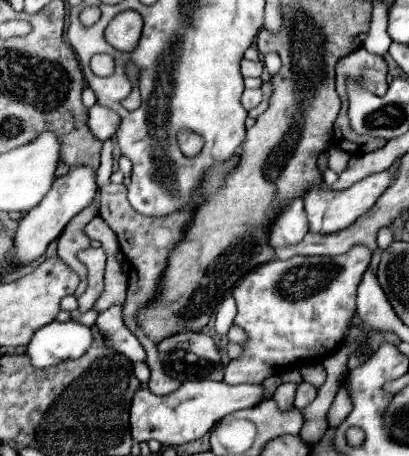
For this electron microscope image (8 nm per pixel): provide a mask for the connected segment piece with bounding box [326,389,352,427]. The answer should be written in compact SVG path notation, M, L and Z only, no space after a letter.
M340 389L340 391L336 393L336 399L334 399L334 403L332 403L328 415L326 415L326 417L328 417L328 427L340 425L350 411L352 411L350 397L348 397L348 393L346 393L344 389Z

